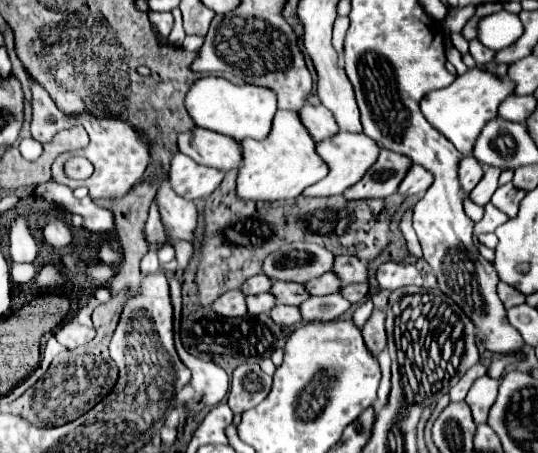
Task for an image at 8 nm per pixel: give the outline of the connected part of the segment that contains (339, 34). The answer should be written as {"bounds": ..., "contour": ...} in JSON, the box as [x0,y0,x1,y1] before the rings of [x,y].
{"bounds":[333,17,349,57],"contour":[[[337,17],[335,27],[333,27],[333,47],[339,53],[339,57],[343,57],[343,41],[345,41],[347,27],[349,27],[349,19],[347,17]]]}

